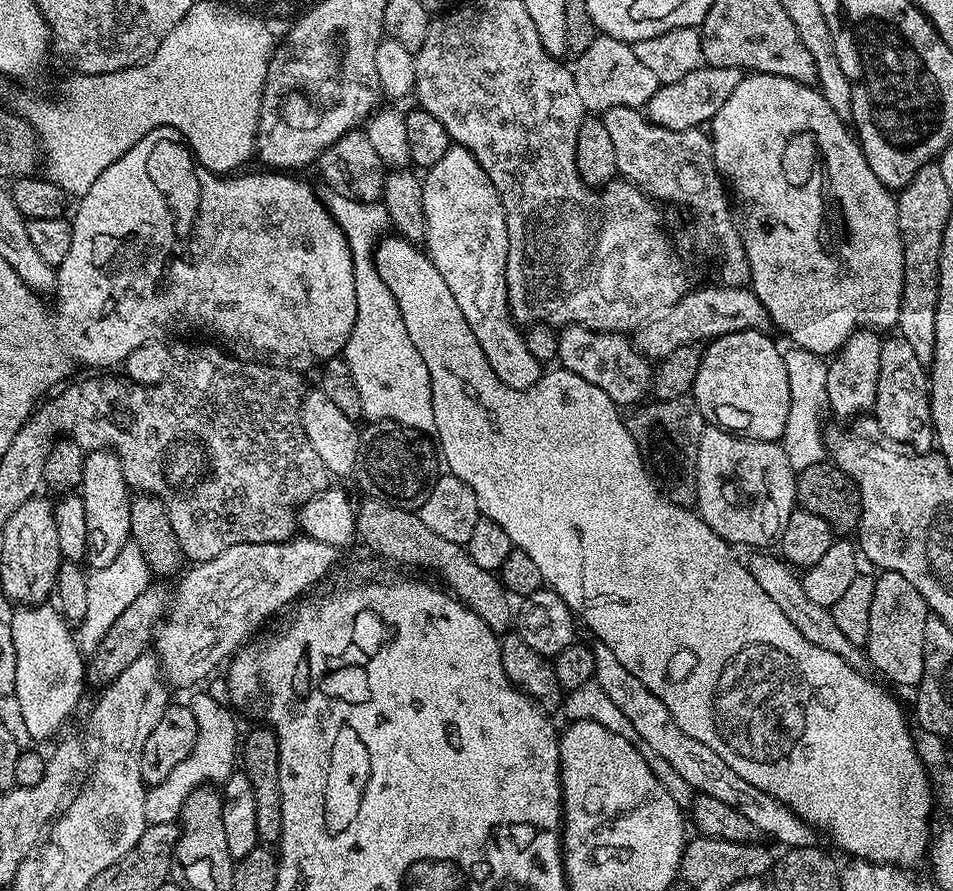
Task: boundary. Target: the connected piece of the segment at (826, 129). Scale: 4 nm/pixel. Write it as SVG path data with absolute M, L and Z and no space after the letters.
M764 72L748 74L741 78L738 86L734 86L734 94L722 102L722 110L718 110L718 114L711 120L710 139L716 171L726 181L734 200L736 195L736 200L740 203L738 227L748 259L750 287L758 302L762 302L768 311L769 321L773 325L777 324L792 339L791 343L795 347L804 348L821 358L839 352L841 346L858 330L895 329L904 285L904 247L898 226L897 197L893 189L886 187L878 174L870 170L870 162L866 162L859 139L850 131L846 121L838 118L834 110L830 110L830 102L819 96L815 87L807 84L799 84L781 76L768 76Z

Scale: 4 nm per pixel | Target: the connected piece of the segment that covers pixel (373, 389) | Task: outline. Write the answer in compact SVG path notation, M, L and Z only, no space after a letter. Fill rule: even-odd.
M380 202L369 203L363 210L365 212L340 212L334 216L352 247L356 295L356 321L348 335L342 359L352 375L360 399L360 411L365 417L368 415L369 421L393 420L432 434L436 427L426 362L422 362L422 354L406 334L394 294L376 273L374 249L389 231L388 212Z

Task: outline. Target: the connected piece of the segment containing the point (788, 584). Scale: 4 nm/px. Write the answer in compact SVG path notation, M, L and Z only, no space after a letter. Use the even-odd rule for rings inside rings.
M756 550L749 555L752 557L746 560L747 570L754 578L754 582L758 582L758 586L762 586L762 590L766 590L766 595L780 607L782 614L786 614L786 618L794 622L798 634L802 634L806 642L822 646L822 650L830 650L830 654L838 654L851 668L863 669L866 664L865 653L857 645L851 644L842 634L842 630L838 630L831 611L818 606L818 602L810 602L810 598L806 598L803 579L779 555L767 556L768 554L767 551Z

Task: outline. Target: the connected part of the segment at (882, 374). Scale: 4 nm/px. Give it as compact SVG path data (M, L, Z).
M898 334L893 335L893 340L885 339L882 343L874 415L886 438L890 438L895 444L918 456L933 451L936 431L932 429L930 376L926 366L918 362L918 354L914 354L910 342L906 342Z

